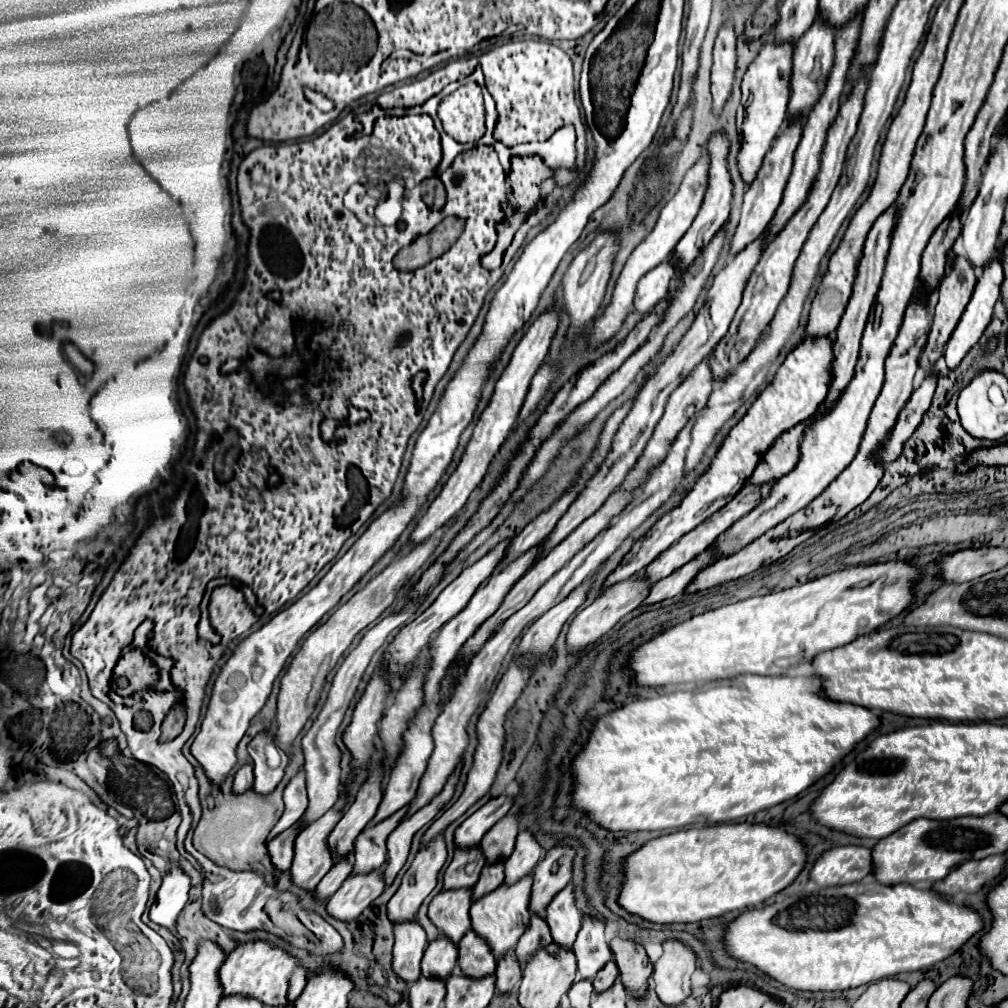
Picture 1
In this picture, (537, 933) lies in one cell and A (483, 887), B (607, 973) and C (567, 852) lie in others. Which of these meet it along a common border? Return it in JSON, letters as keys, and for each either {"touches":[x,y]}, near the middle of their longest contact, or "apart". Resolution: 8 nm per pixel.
{"A":"apart","B":"apart","C":{"touches":[537,913]}}

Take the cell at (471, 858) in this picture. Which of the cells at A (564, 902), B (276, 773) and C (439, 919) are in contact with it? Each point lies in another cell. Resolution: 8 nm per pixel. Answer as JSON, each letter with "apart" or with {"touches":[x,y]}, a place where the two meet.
{"A":"apart","B":"apart","C":{"touches":[457,888]}}

